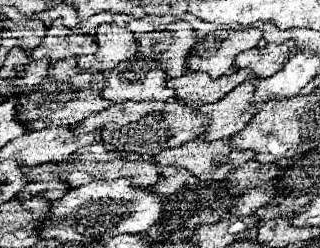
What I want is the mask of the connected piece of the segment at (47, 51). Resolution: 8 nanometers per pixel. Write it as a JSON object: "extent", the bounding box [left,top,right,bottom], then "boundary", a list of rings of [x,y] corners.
{"extent":[29,34,97,60],"boundary":[[[47,34],[39,48],[31,50],[29,56],[33,60],[49,58],[49,60],[63,60],[63,58],[75,58],[83,54],[93,54],[97,50],[97,42],[93,36],[87,34],[69,34],[69,36],[51,36]]]}

